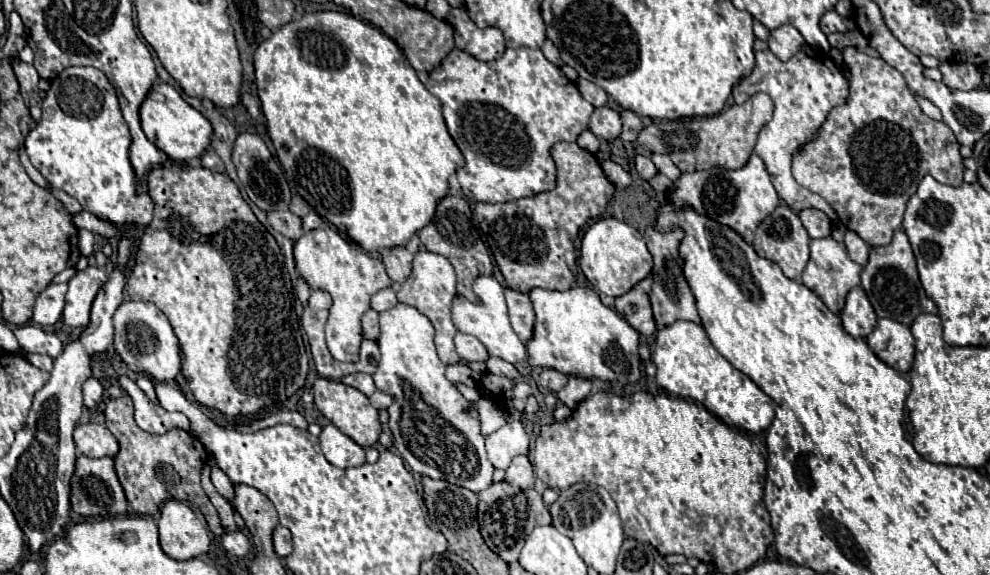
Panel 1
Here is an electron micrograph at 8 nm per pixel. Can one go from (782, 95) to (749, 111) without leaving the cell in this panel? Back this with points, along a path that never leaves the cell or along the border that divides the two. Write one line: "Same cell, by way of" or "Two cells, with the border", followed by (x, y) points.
Two cells, with the border (732, 102), (744, 103), (749, 97), (757, 93), (769, 94), (773, 100), (773, 118), (760, 130), (753, 153)

